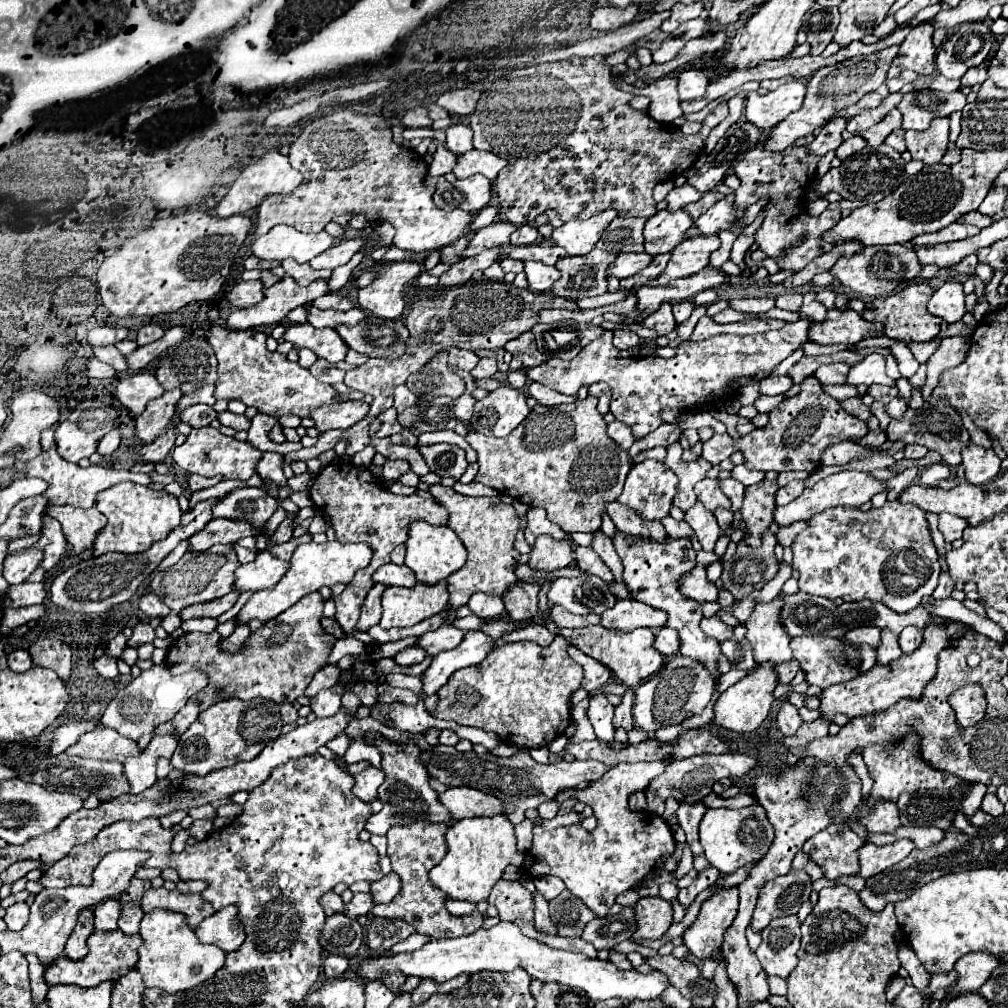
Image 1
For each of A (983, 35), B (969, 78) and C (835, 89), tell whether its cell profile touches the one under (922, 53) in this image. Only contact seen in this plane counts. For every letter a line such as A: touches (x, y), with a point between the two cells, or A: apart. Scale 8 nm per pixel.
A: touches (934, 59)
B: apart
C: touches (891, 61)

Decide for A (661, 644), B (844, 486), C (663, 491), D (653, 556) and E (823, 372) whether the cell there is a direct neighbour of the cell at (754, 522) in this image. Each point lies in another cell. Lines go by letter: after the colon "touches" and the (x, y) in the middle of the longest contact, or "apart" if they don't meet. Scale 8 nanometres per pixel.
A: apart
B: touches (772, 514)
C: apart
D: apart
E: apart

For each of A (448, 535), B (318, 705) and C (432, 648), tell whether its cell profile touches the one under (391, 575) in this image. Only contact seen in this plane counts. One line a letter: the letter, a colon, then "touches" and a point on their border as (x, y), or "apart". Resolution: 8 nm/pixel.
A: touches (411, 571)
B: apart
C: apart

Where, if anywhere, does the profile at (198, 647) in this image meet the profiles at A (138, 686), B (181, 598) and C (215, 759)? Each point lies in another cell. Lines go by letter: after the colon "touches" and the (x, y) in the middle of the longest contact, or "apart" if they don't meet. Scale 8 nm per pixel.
A: touches (190, 697)
B: apart
C: touches (226, 699)

